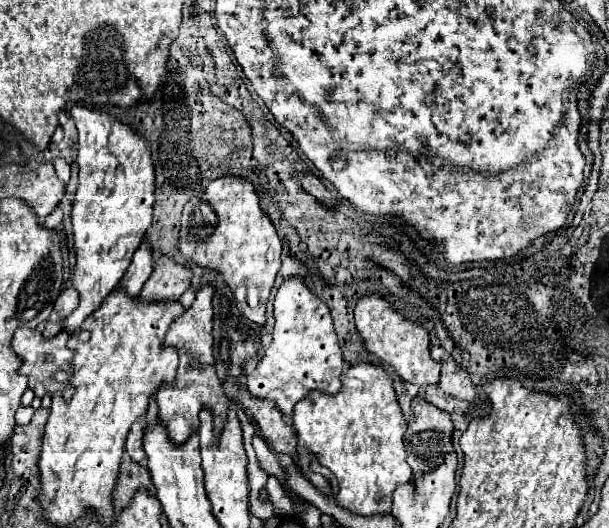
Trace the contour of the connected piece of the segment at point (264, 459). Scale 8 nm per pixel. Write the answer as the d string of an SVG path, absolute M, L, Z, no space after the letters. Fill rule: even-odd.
M253 436L252 445L255 450L255 454L257 454L257 458L259 458L259 464L261 464L261 468L269 474L269 476L277 476L279 480L281 480L281 484L283 484L283 488L285 490L289 490L287 486L285 486L285 474L283 474L283 470L281 470L281 466L277 464L277 460L275 460L275 456L269 452L269 448L267 448L267 444L261 440L261 438L257 438L257 436Z

